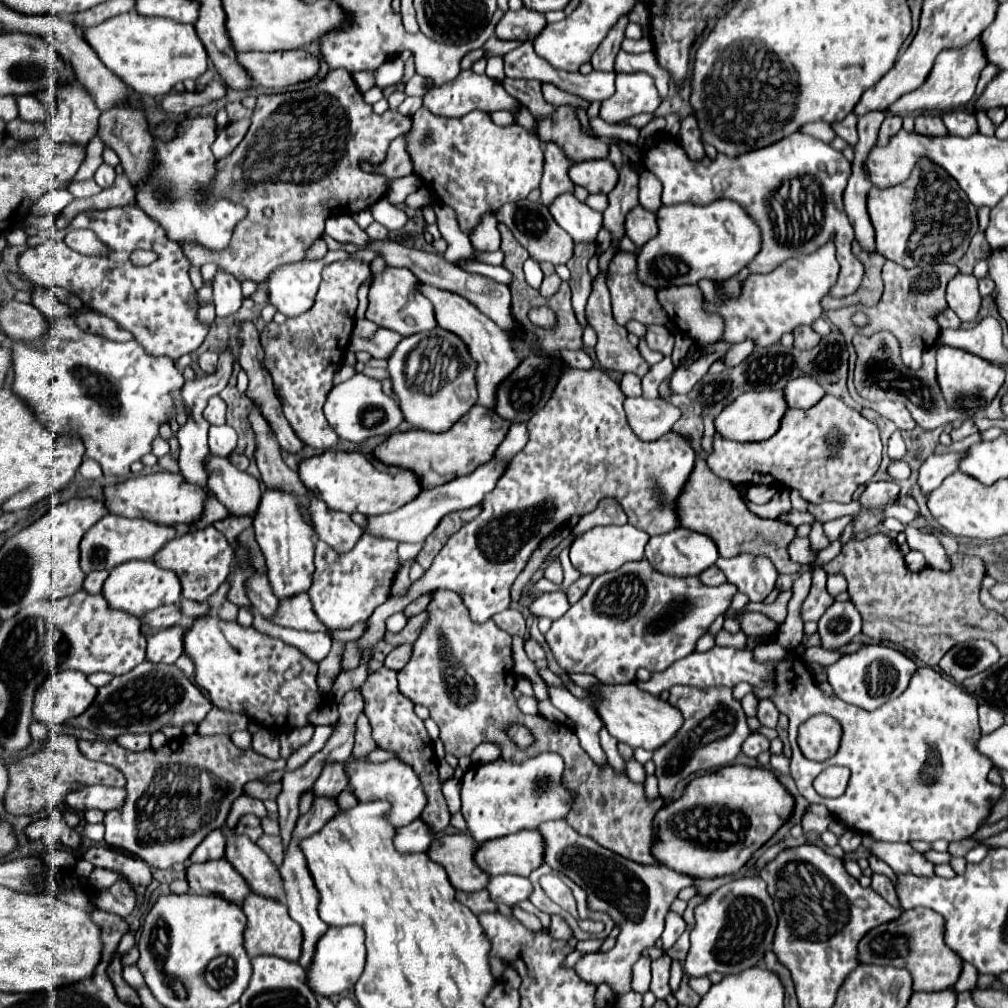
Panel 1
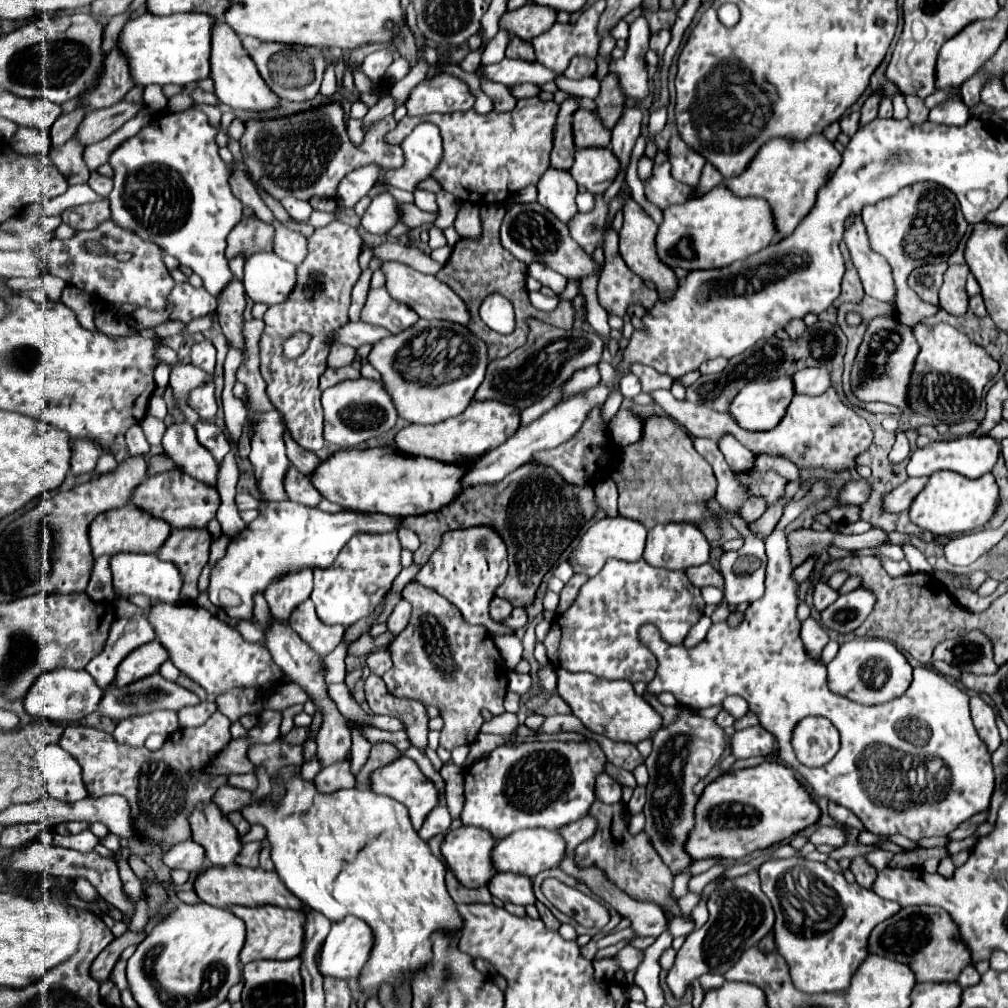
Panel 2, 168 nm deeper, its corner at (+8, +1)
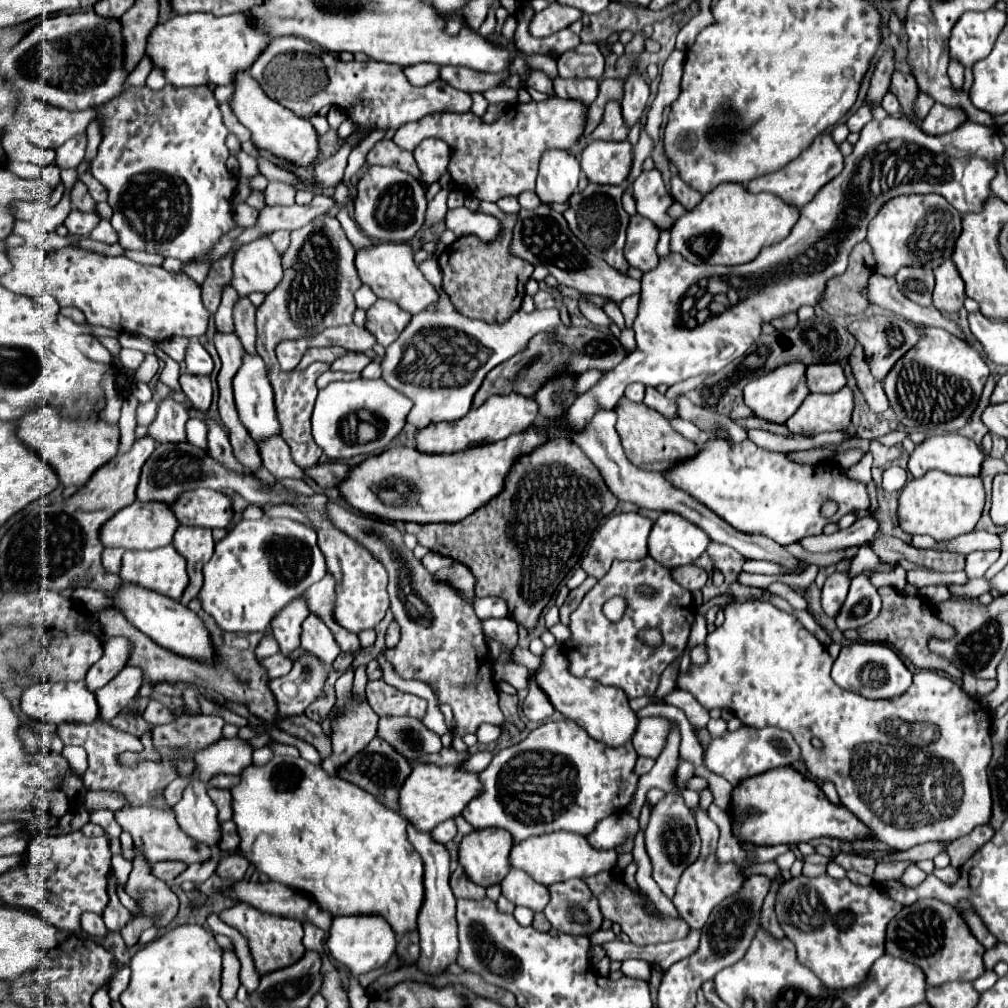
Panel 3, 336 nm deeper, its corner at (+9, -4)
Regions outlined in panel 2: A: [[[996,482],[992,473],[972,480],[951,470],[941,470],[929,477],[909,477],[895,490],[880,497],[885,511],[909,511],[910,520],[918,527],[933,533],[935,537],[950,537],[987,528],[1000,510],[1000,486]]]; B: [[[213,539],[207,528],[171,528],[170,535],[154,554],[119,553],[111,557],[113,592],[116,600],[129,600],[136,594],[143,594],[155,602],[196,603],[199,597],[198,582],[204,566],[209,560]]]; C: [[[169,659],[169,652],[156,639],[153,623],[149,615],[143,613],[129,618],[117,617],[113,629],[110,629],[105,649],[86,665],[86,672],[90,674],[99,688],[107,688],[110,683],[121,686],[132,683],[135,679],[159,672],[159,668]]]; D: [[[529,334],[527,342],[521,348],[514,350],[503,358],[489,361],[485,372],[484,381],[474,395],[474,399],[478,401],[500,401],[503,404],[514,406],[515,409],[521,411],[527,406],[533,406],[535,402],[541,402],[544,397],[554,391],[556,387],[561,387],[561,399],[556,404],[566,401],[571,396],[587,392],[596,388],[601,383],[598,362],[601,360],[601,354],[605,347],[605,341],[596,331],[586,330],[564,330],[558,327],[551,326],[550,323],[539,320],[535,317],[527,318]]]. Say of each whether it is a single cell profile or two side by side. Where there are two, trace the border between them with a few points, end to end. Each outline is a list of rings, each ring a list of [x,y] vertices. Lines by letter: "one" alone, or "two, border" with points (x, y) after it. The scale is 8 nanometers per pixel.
A: two, border (929, 477), (925, 485), (913, 498), (908, 508), (909, 510)
B: two, border (155, 553), (160, 559), (169, 561), (179, 571), (182, 583), (179, 589), (178, 601)
C: two, border (155, 639), (138, 645), (117, 666), (114, 681)
D: two, border (596, 365), (591, 364), (576, 370), (561, 386)

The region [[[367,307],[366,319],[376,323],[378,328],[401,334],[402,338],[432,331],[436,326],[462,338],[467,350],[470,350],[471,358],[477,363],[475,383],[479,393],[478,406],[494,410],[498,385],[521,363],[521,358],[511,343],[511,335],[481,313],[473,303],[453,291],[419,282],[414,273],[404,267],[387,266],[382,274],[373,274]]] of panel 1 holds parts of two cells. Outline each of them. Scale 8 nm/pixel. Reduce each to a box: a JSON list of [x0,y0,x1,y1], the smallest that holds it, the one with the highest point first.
[[366,267,437,337],[417,282,521,410]]

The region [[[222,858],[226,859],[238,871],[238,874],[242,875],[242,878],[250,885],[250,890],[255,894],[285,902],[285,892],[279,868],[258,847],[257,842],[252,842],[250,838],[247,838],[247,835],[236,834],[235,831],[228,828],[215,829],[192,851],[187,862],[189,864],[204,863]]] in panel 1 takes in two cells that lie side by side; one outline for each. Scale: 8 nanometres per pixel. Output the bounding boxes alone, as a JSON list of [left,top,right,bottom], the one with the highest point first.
[[221,828,285,902],[187,829,225,864]]

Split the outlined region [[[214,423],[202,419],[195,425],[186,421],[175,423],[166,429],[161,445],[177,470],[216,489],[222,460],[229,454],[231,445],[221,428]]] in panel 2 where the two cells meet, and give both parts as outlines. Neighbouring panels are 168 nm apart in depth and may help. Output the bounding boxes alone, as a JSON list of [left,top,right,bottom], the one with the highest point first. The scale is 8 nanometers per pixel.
[[194,419,231,463],[162,421,221,489]]

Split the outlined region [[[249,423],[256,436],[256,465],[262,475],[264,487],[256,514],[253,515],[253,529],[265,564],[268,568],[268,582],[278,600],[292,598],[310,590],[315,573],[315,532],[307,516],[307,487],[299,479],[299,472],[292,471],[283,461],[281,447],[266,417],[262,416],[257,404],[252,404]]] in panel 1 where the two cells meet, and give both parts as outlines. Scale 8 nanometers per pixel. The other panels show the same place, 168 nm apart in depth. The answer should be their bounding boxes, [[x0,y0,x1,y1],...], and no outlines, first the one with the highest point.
[[249,404,309,522],[253,488,316,600]]

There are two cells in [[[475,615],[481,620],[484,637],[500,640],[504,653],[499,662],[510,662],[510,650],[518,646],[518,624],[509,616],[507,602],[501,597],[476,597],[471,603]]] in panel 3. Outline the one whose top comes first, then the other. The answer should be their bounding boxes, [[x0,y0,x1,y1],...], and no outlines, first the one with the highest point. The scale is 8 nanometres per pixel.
[[471,597,509,620],[481,616,518,662]]

